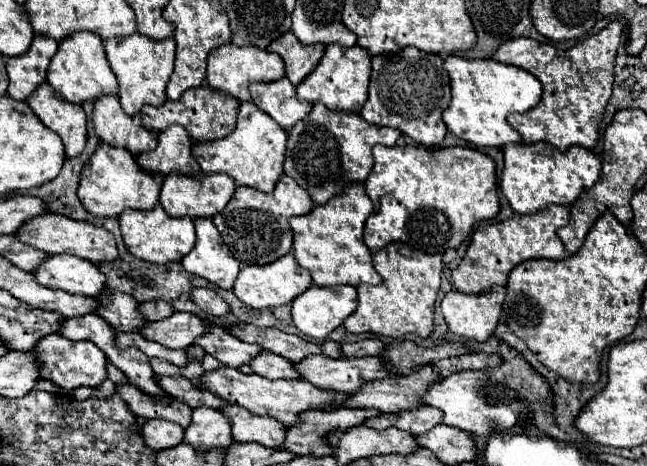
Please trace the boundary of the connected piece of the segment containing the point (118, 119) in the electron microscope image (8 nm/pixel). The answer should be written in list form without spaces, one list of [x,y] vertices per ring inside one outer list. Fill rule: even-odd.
[[[102,95],[94,101],[94,129],[96,135],[110,145],[126,147],[130,153],[138,155],[152,151],[156,147],[156,133],[134,123],[134,117],[122,113],[118,95]]]

